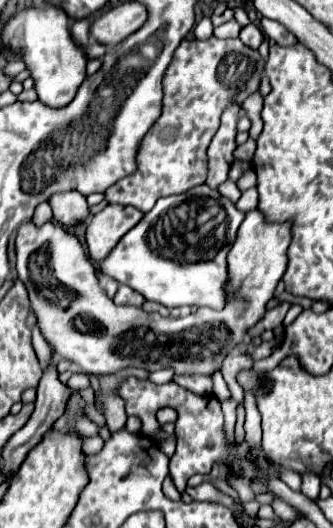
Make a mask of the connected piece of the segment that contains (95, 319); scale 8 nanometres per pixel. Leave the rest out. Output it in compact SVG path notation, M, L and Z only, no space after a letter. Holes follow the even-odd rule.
M255 208L247 212L243 220L237 240L229 250L227 264L229 264L229 302L223 310L209 310L199 308L197 312L185 318L163 318L159 314L147 314L137 306L131 304L115 304L103 286L99 284L97 270L91 264L89 256L83 250L83 244L63 230L59 224L47 222L45 226L37 228L31 222L23 224L17 232L17 274L19 280L25 284L29 292L31 310L37 318L37 324L43 332L43 338L55 348L55 354L61 358L77 364L85 374L113 374L123 368L147 368L149 372L161 370L171 366L175 374L211 374L223 362L223 358L245 338L245 332L255 326L263 314L267 302L273 298L277 282L283 278L287 268L287 248L291 244L291 224L271 224L265 216ZM141 328L143 332L153 332L157 338L155 342L141 342Z

